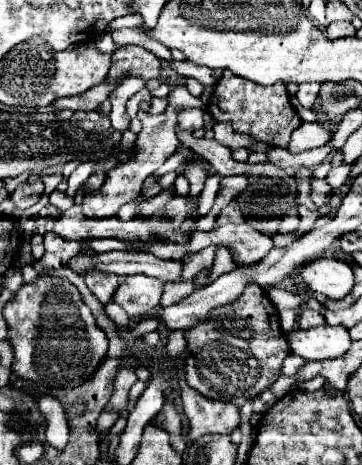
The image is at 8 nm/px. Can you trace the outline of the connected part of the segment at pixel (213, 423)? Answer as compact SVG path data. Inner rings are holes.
M182 369L178 371L178 377L180 377L184 413L190 425L188 435L192 441L204 435L230 435L238 427L240 409L236 405L218 403L218 401L206 399L204 395L196 393L192 387L188 387Z

